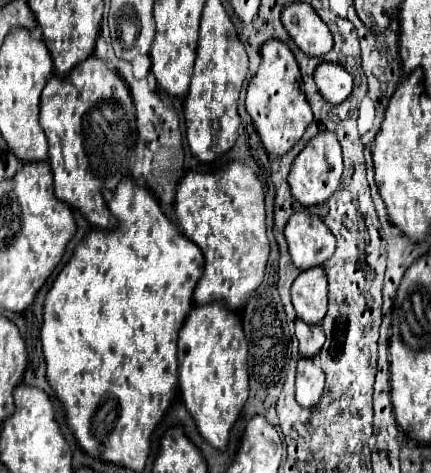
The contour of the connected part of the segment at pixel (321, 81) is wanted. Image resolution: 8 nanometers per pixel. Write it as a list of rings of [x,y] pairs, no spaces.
[[[322,61],[314,71],[314,81],[324,99],[334,105],[342,103],[352,93],[352,77],[338,63]]]

